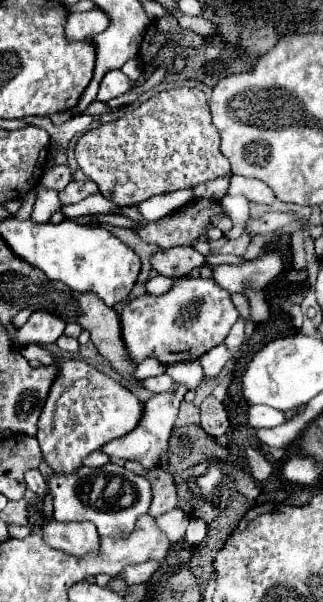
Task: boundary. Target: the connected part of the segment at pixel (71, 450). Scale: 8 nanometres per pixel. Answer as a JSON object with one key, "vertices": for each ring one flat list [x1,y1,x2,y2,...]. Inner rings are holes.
{"vertices":[[60,359,58,365,60,375,50,389,48,401,38,419,36,439,42,457,54,475,74,475,82,467,84,457,102,449,112,439,130,433,138,425,142,403,118,381,80,359]]}

